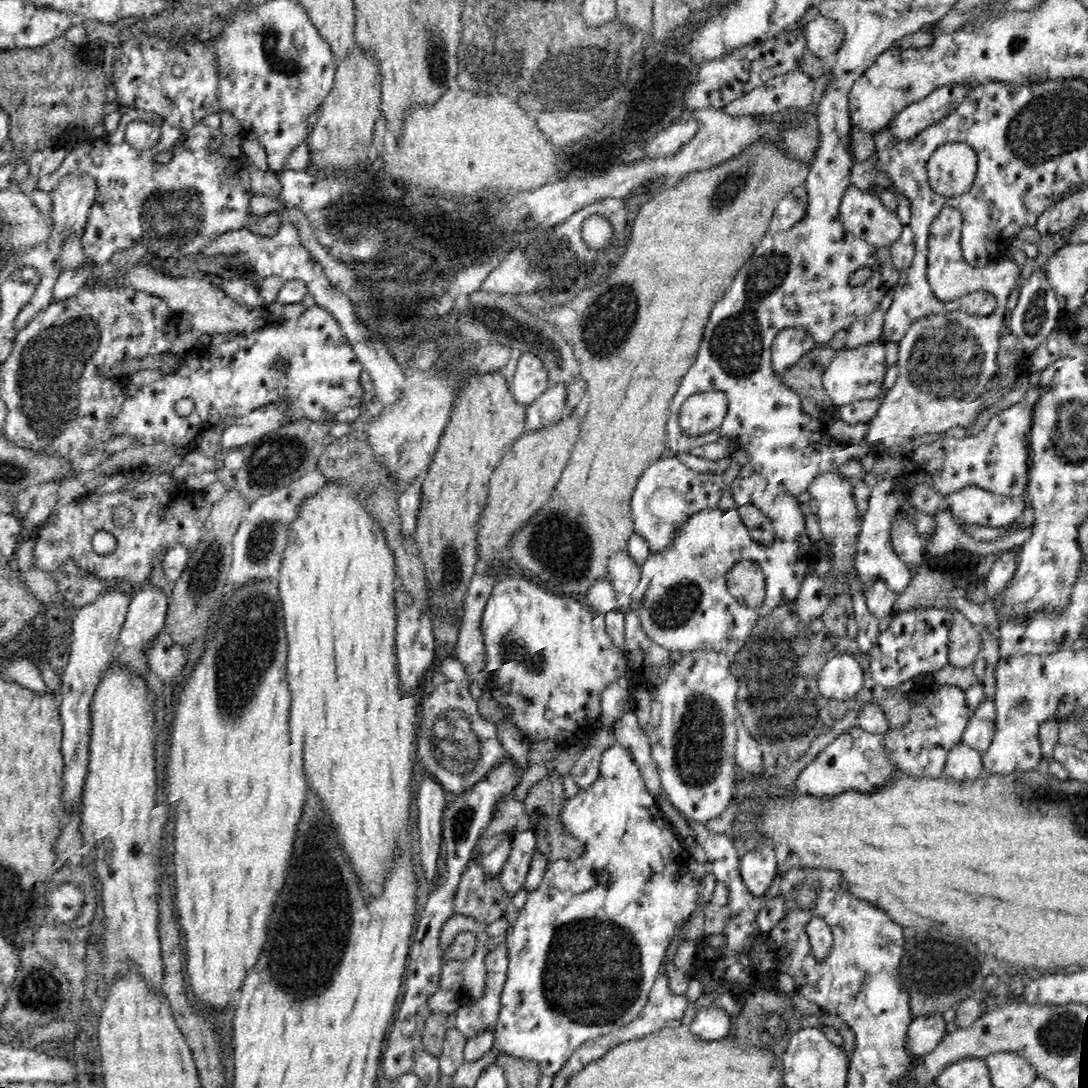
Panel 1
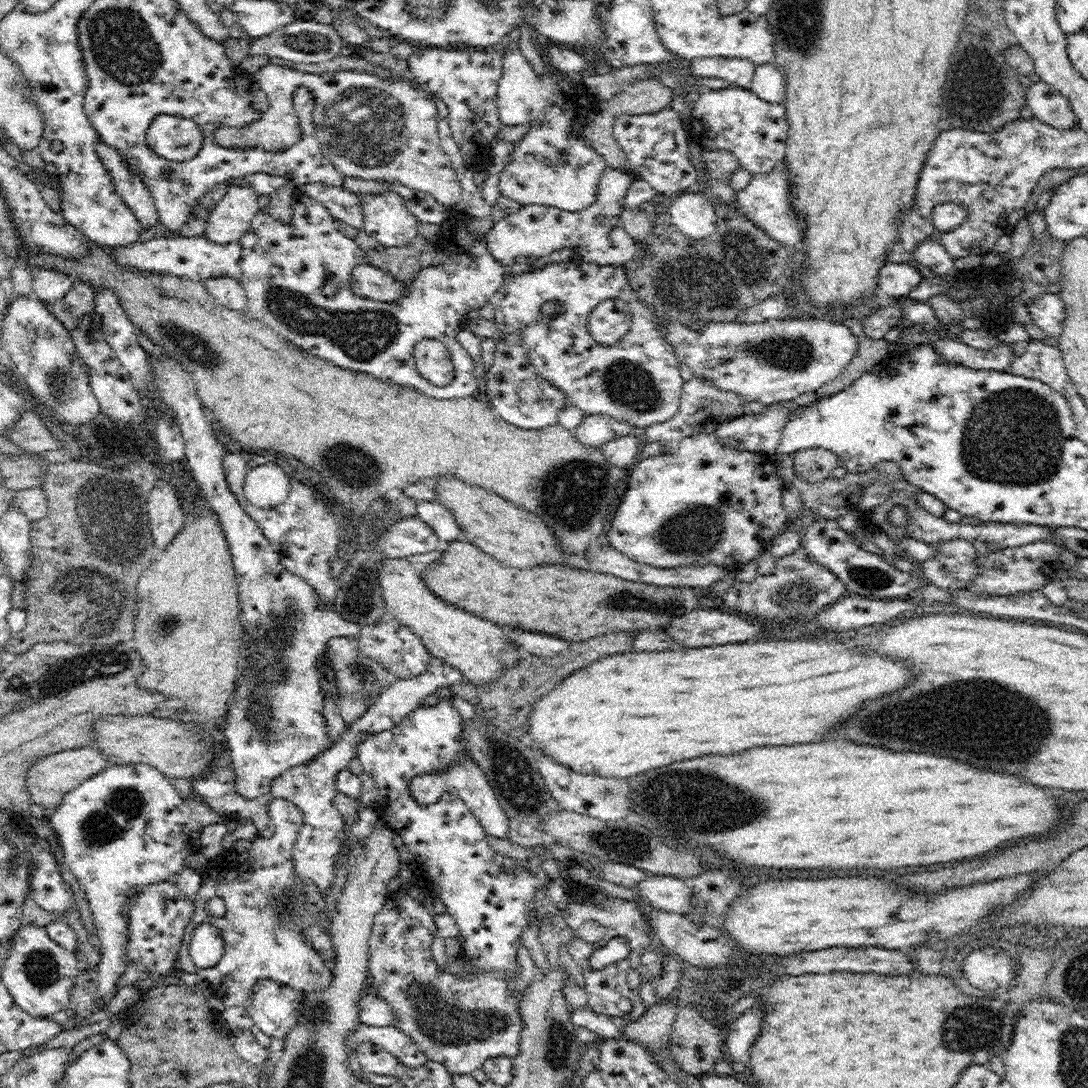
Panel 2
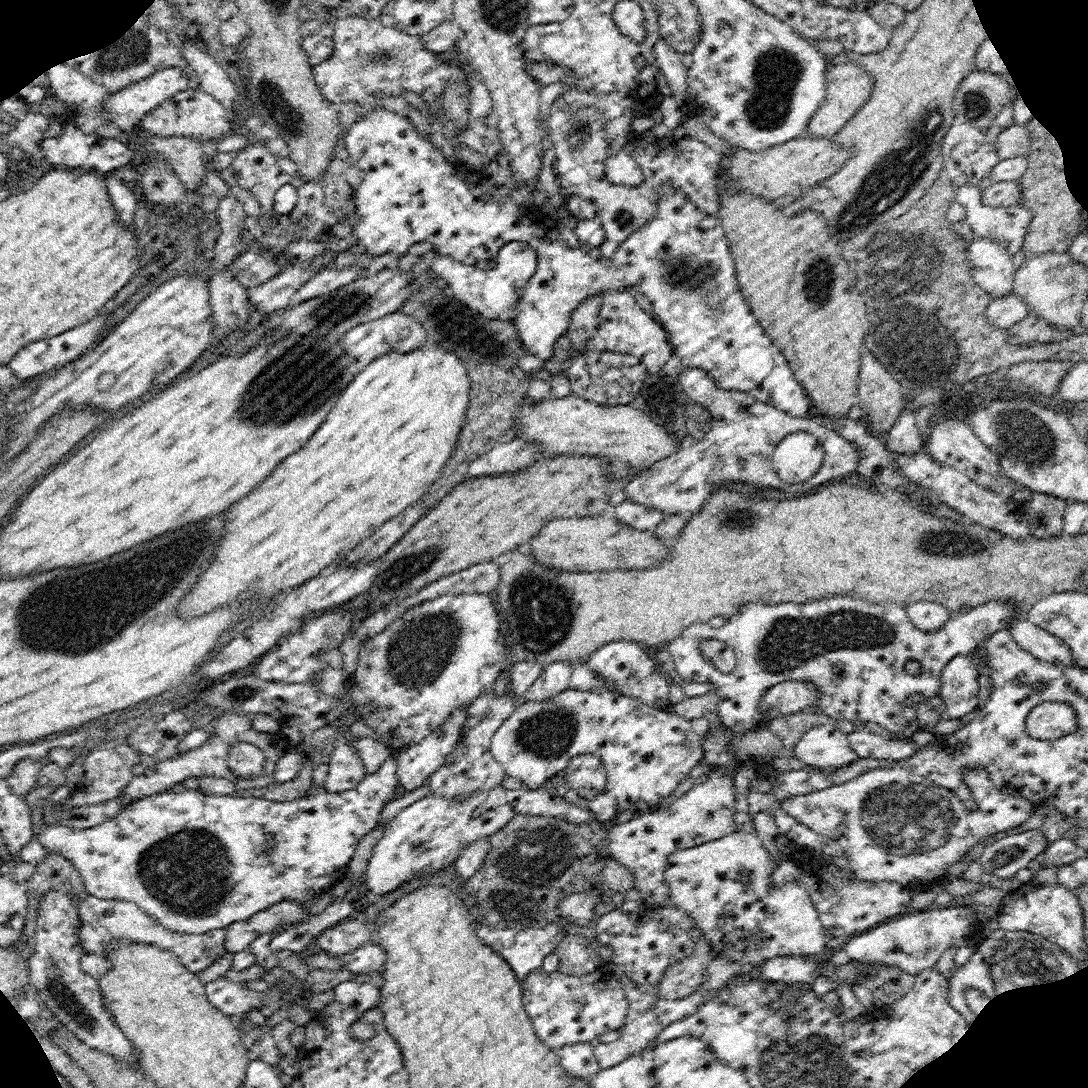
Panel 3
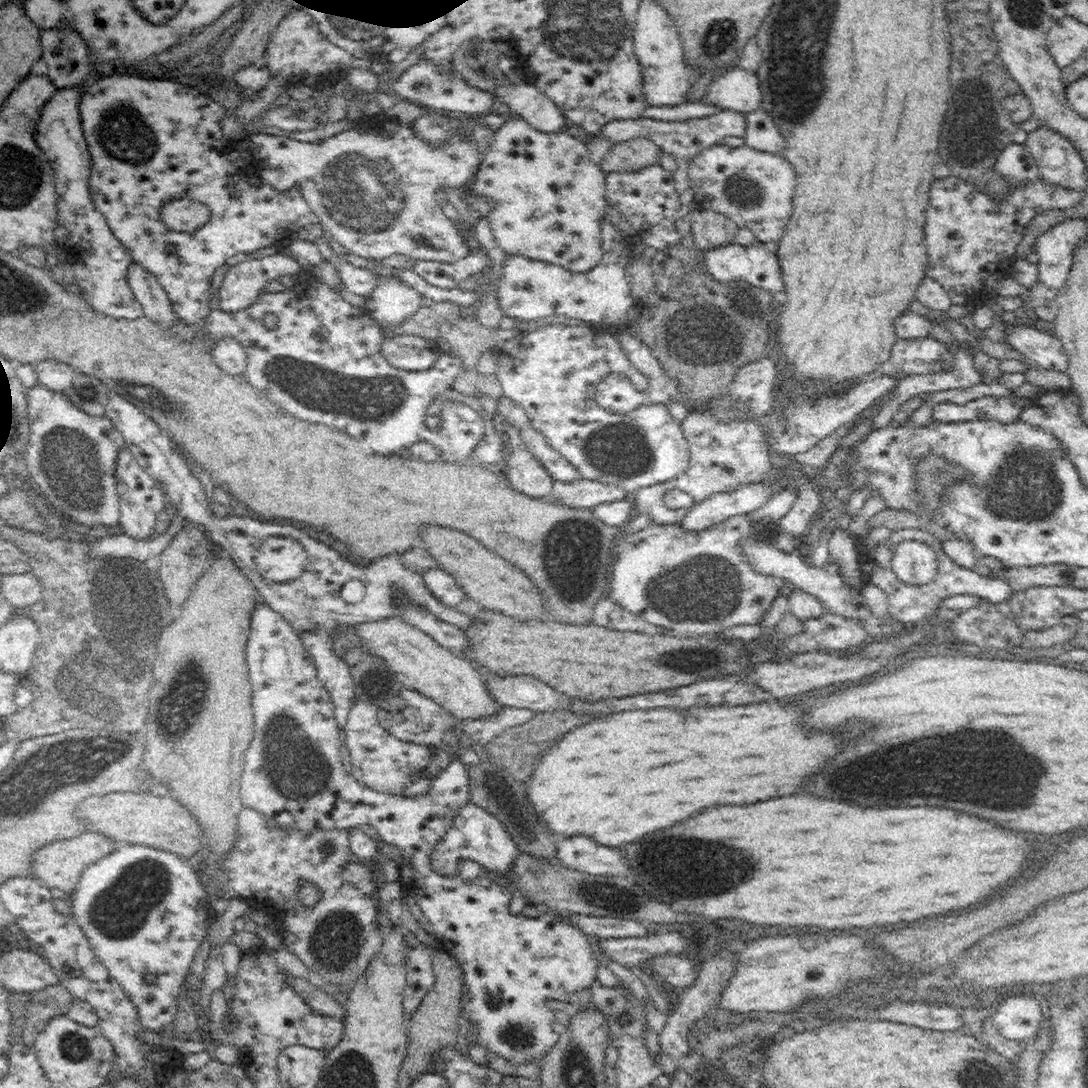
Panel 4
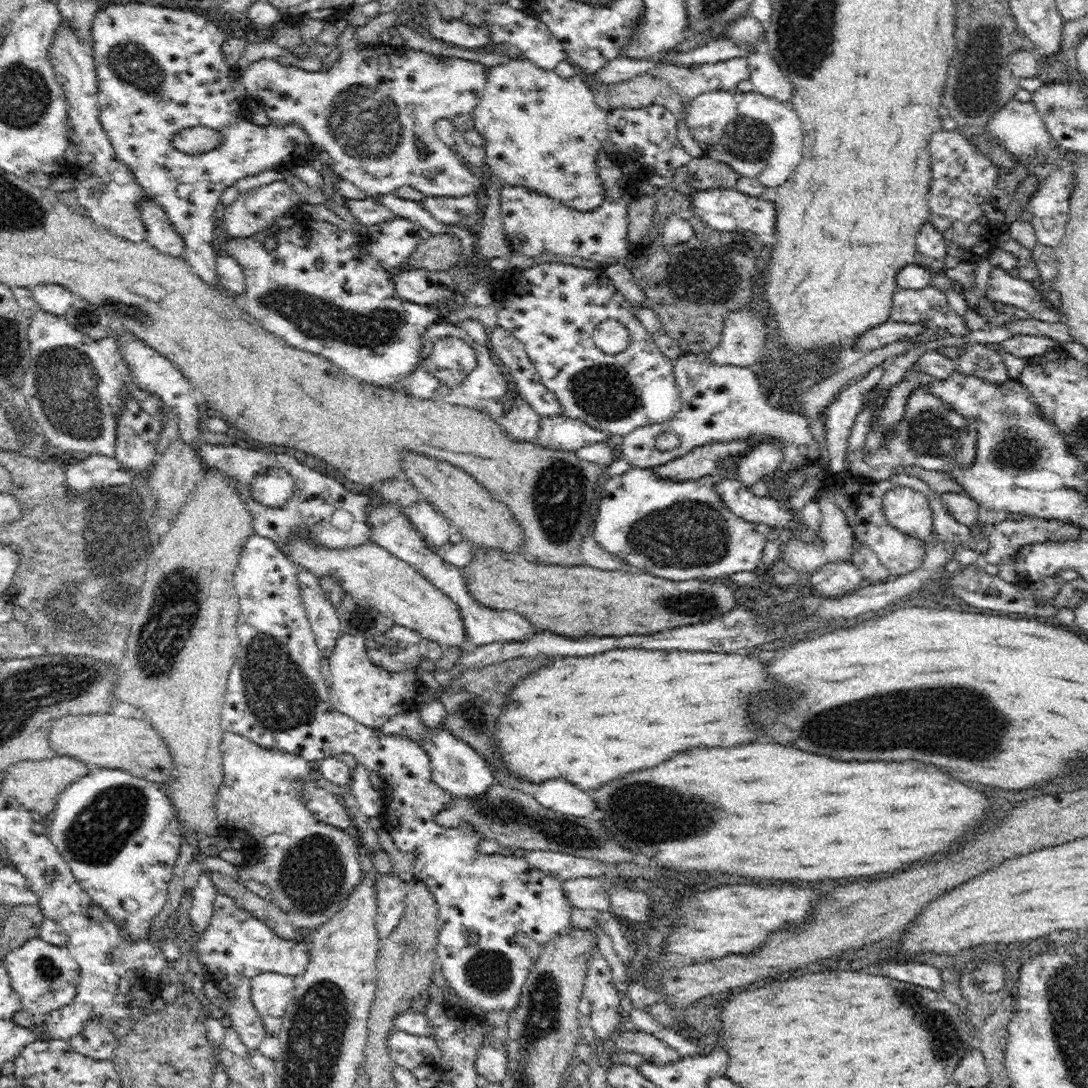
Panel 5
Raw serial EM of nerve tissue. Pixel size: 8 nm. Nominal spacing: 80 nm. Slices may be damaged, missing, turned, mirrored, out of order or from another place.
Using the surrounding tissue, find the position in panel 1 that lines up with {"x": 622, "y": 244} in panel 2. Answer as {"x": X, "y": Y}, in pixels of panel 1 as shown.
{"x": 818, "y": 602}

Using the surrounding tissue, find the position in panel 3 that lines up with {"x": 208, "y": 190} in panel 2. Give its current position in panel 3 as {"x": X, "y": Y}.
{"x": 996, "y": 692}

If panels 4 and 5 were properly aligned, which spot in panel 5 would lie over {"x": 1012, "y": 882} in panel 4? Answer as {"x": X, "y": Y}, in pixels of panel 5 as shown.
{"x": 989, "y": 837}

